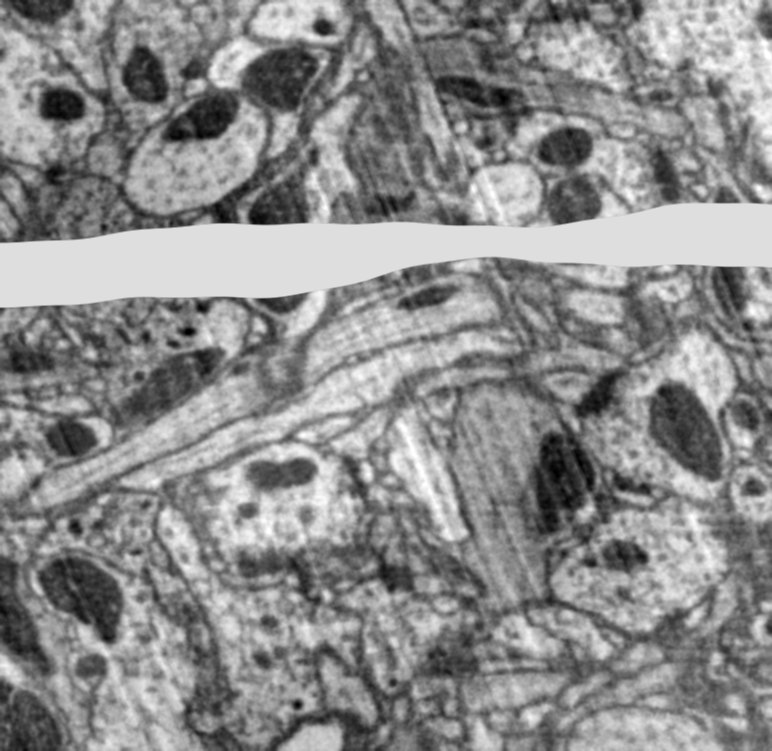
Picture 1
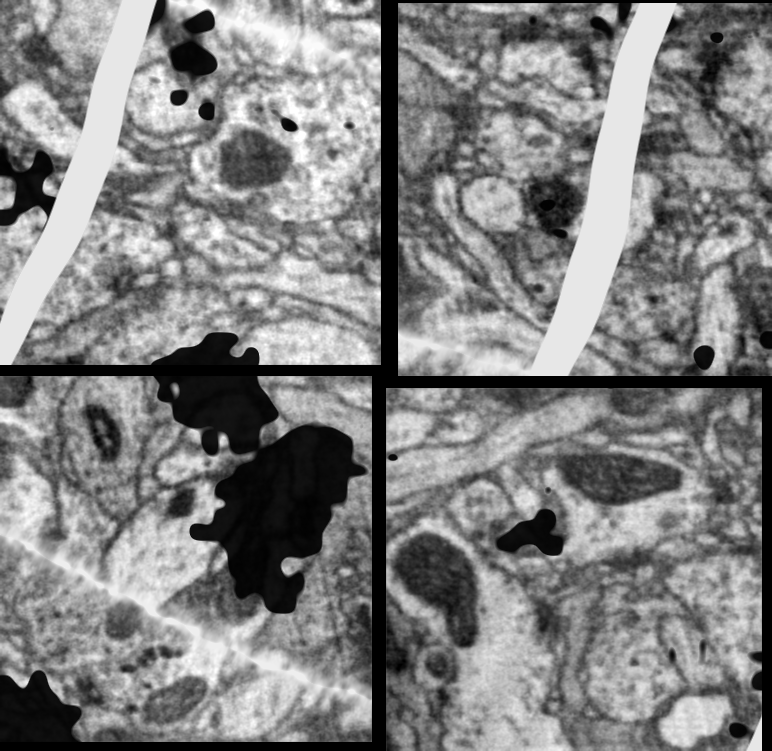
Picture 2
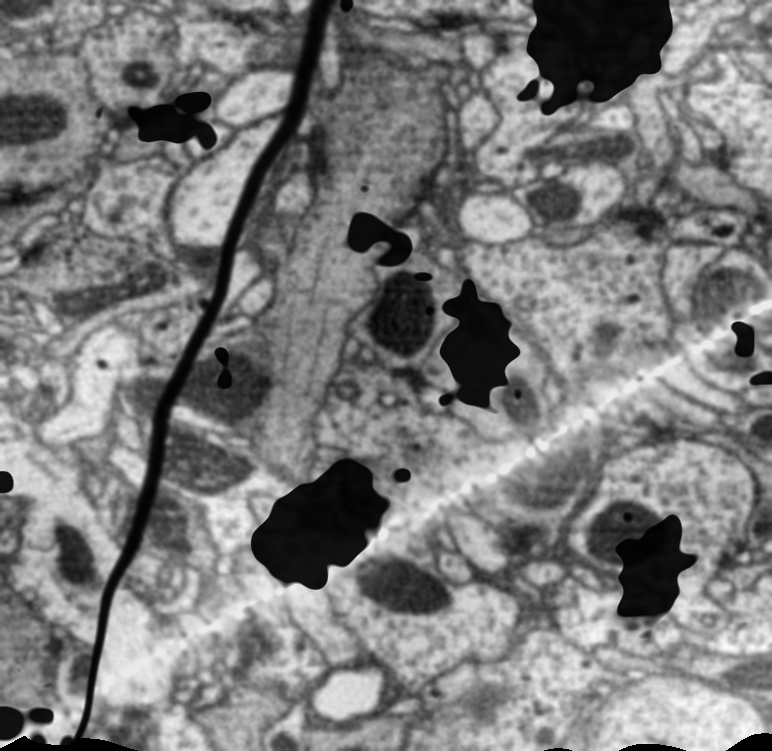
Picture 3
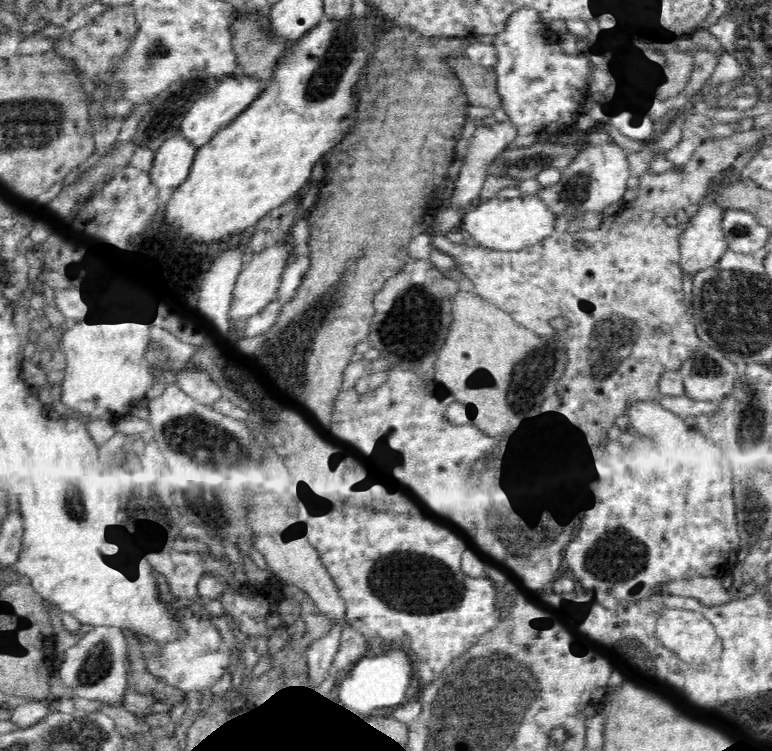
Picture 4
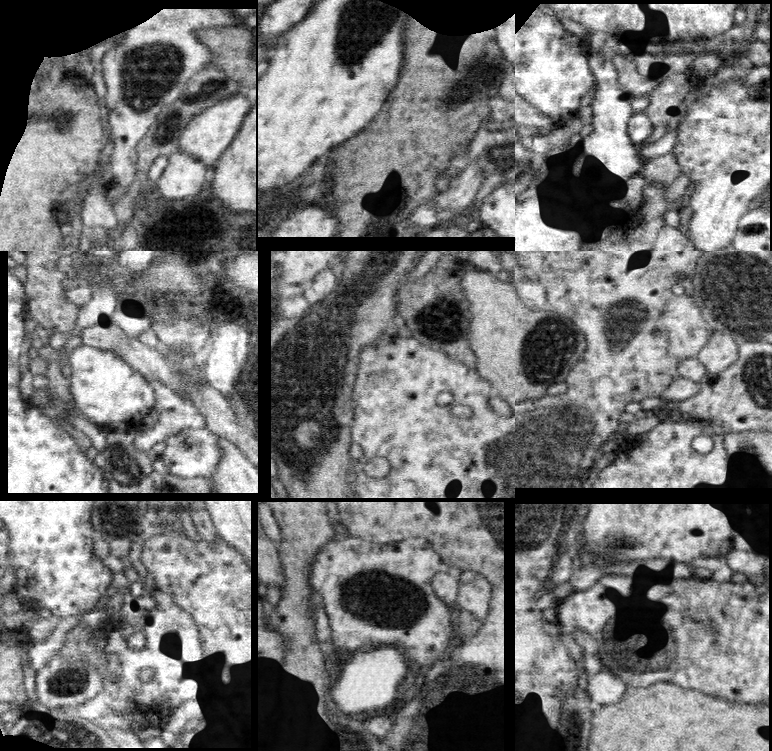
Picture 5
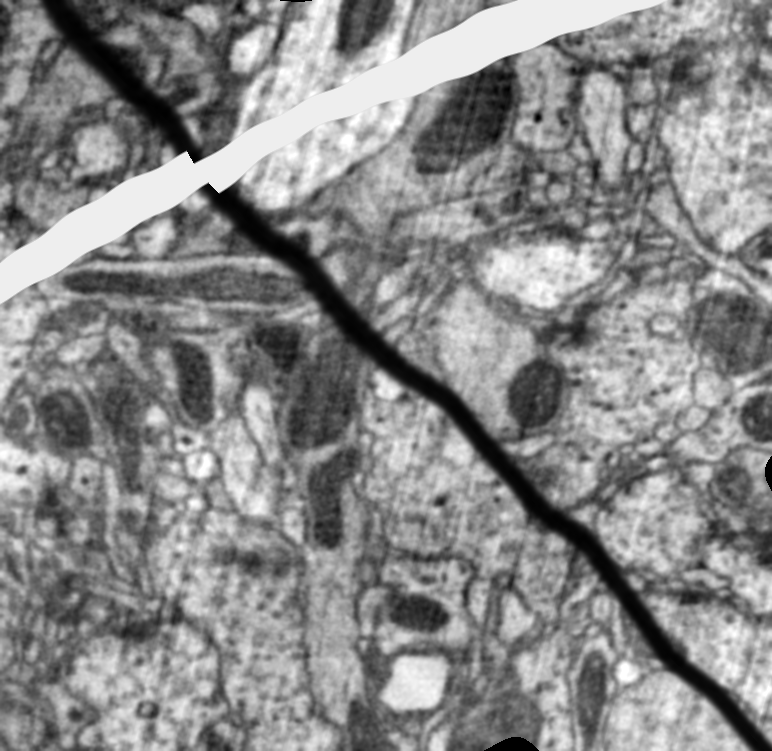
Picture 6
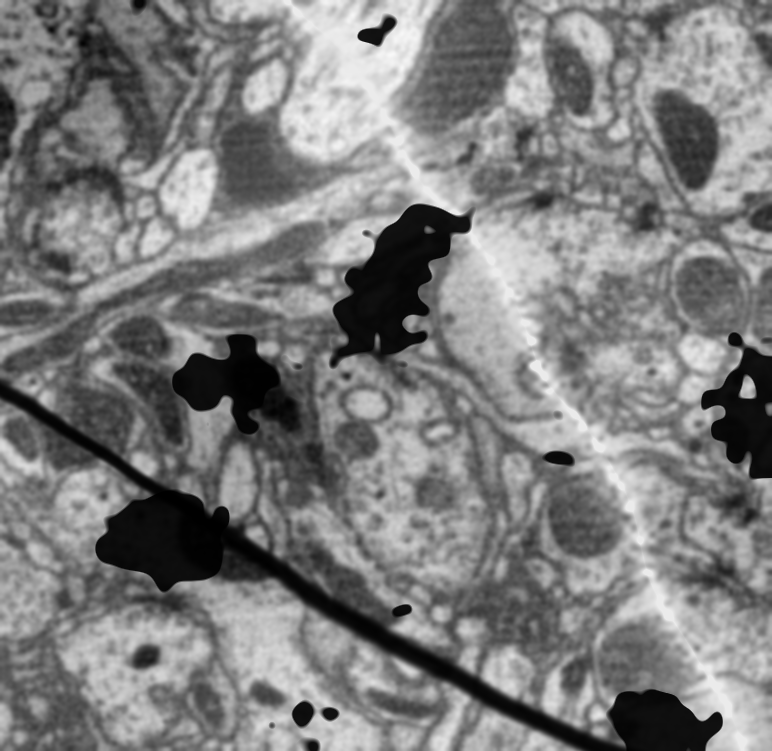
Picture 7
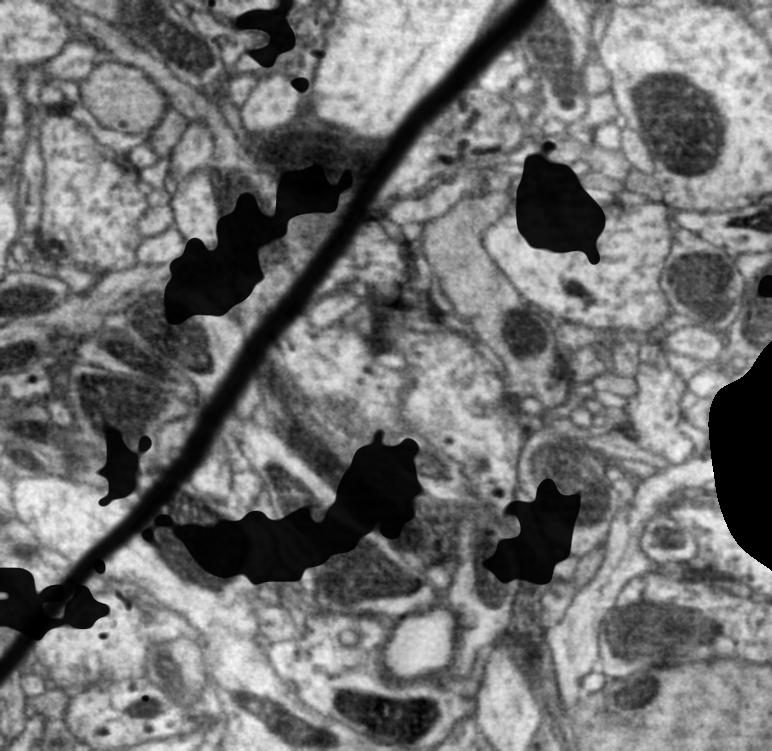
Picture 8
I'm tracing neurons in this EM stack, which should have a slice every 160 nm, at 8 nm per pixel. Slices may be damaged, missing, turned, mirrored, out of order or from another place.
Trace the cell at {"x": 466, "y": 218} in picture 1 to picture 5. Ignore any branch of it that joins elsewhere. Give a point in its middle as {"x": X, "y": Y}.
{"x": 537, "y": 229}

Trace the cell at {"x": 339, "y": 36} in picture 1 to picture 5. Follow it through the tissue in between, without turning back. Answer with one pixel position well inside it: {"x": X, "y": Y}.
{"x": 210, "y": 134}

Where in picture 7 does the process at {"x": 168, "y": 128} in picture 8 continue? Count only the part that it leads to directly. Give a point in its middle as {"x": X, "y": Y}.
{"x": 137, "y": 28}

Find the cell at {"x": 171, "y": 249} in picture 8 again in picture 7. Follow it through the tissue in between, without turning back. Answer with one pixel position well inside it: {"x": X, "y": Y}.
{"x": 158, "y": 235}

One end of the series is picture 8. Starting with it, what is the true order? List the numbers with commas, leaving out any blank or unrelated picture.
8, 7, 6, 5, 4, 3, 2, 1

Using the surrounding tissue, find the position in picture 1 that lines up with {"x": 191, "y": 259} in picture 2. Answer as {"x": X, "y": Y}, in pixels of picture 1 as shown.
{"x": 551, "y": 647}

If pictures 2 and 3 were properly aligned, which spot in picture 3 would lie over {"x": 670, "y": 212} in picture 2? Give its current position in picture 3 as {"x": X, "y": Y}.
{"x": 630, "y": 209}

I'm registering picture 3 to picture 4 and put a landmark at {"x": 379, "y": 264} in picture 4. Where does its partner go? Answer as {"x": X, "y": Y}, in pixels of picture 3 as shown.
{"x": 370, "y": 256}

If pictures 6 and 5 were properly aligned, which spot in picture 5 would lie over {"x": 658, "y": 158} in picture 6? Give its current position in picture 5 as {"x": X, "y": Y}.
{"x": 655, "y": 134}

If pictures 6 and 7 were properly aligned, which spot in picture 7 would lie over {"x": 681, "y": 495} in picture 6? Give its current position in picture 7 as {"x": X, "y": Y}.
{"x": 687, "y": 466}

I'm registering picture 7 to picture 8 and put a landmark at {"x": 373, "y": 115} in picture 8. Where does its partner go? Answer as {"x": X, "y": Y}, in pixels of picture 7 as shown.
{"x": 356, "y": 111}

